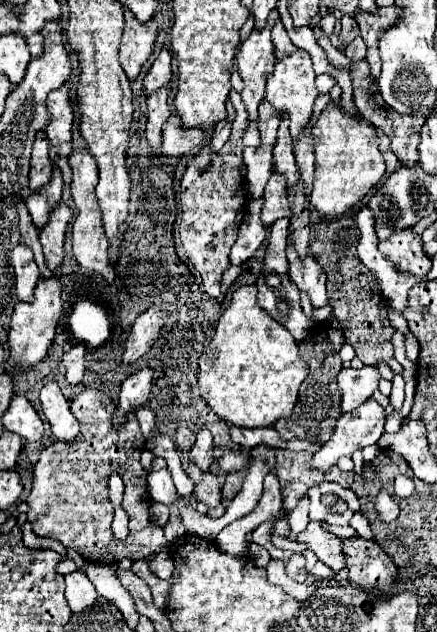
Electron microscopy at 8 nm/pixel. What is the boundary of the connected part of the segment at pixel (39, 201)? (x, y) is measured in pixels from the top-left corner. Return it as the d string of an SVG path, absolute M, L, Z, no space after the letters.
M53 168L53 176L49 184L45 184L39 192L31 192L31 196L27 196L27 210L37 228L43 228L47 224L47 216L51 208L55 208L61 200L61 188L63 188L61 172L59 168Z

